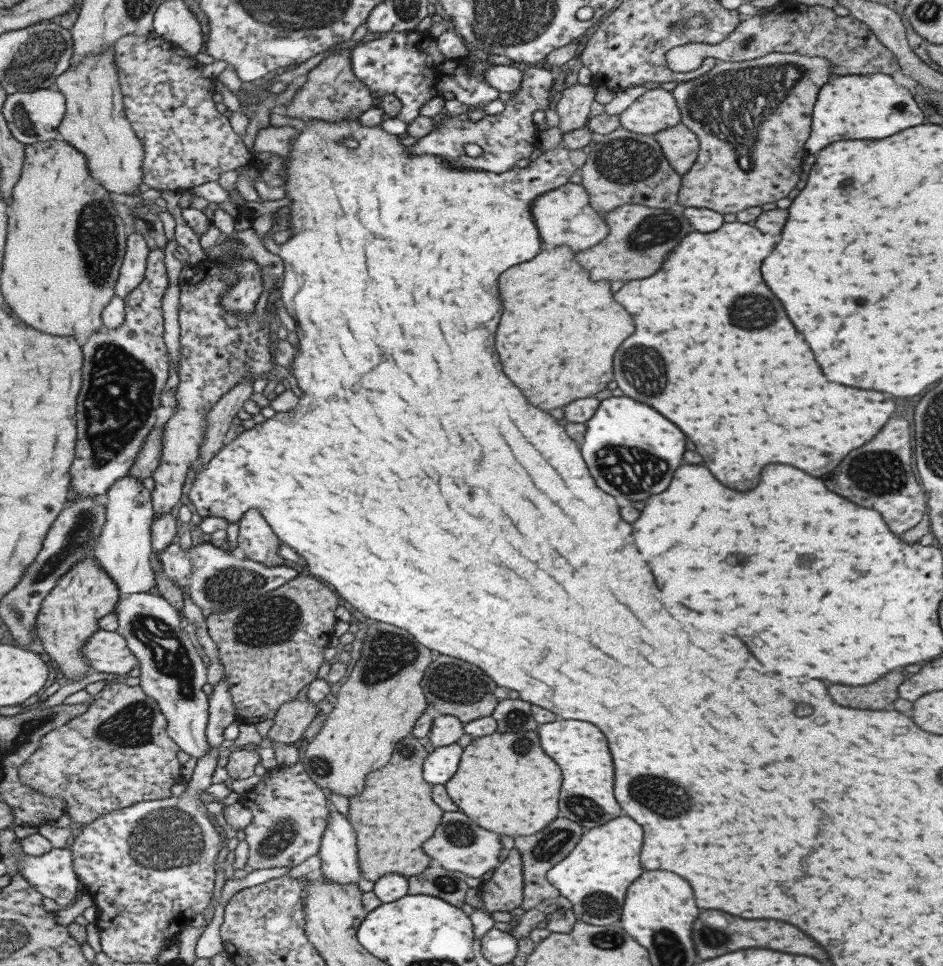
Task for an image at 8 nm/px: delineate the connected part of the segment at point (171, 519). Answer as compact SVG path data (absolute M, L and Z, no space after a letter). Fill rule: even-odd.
M171 511L155 514L150 524L150 569L155 574L161 573L158 554L171 542L176 535L176 524L179 517Z

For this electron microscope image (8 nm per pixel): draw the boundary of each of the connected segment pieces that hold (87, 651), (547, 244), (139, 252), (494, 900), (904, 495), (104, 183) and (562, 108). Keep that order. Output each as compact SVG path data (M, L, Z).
M99 630L86 638L83 645L83 659L93 672L125 674L139 668L137 659L125 647L123 637L115 632Z
M569 181L536 196L531 203L530 213L543 249L563 246L576 253L607 238L608 228L602 213L589 206L586 190L581 185Z
M126 227L125 230L127 240L125 240L125 250L114 286L114 294L120 299L130 290L133 290L143 278L146 256L150 251L139 233L136 233L130 227Z
M514 849L503 852L499 866L495 867L488 880L478 886L478 896L485 910L508 912L520 906L523 879L520 854Z
M889 418L879 434L871 438L871 442L851 450L851 454L847 454L833 472L825 474L823 484L827 490L849 498L857 506L877 510L893 534L903 534L905 530L913 528L923 513L927 512L923 490L915 480L915 470L911 468L909 440L909 424L903 418Z
M109 49L87 55L80 63L69 65L55 77L55 90L63 95L65 103L65 114L57 132L62 141L85 157L91 178L115 197L122 200L123 196L133 196L138 202L134 192L143 179L140 165L143 151L125 117L117 73L114 51Z
M575 83L563 89L560 94L561 97L557 99L554 107L559 116L557 126L559 132L567 134L567 132L586 127L594 100L594 90L591 85Z

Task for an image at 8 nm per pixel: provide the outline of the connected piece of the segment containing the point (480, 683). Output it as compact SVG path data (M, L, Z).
M437 656L427 665L419 685L427 705L433 706L441 715L457 718L462 724L490 716L498 701L492 695L496 684L488 676L472 664L447 656Z

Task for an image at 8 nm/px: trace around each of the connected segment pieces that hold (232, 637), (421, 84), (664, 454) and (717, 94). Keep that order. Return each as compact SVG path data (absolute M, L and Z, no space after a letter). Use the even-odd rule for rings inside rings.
M297 575L282 586L267 592L253 601L223 613L211 613L204 618L207 633L217 647L219 661L226 676L226 687L235 707L239 722L255 725L273 719L276 710L292 700L298 690L315 679L315 673L323 663L323 652L331 638L335 608L342 601L324 582L311 575Z
M416 29L406 30L403 32L381 33L380 37L365 43L356 43L351 45L350 65L355 78L364 84L370 95L377 101L383 94L393 94L401 103L401 110L394 118L389 118L380 123L380 128L387 134L393 136L404 136L409 122L419 116L419 109L431 98L451 92L453 98L463 105L482 108L491 100L497 98L498 90L495 90L483 77L482 72L492 65L488 61L476 59L474 65L470 67L463 58L452 59L444 57L438 49L436 39L428 31L417 31Z
M612 396L599 401L595 412L584 425L585 434L578 451L595 484L613 498L639 502L651 494L657 494L667 488L673 470L681 464L685 436L653 408L628 396ZM635 434L643 434L643 462L651 462L651 468L641 466Z
M769 53L759 58L743 62L718 61L705 74L685 82L681 81L677 83L670 90L670 93L675 99L677 109L679 110L680 124L689 129L692 134L695 134L699 147L696 159L693 161L691 168L687 170L687 173L680 176L681 186L677 193L677 204L681 207L708 208L719 214L736 214L744 208L749 208L749 206L760 207L762 204L767 204L767 202L775 202L779 198L785 198L789 194L789 190L795 188L802 169L802 159L807 155L804 144L809 138L809 133L811 133L811 114L816 96L825 82L831 79L831 76L835 77L835 74L830 74L830 62L826 58L795 53Z

